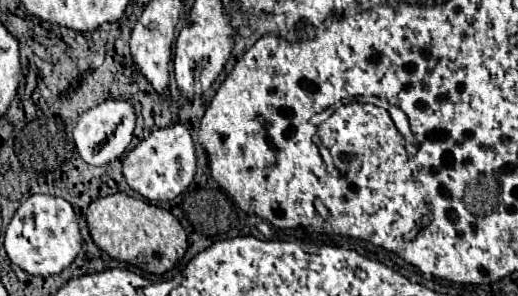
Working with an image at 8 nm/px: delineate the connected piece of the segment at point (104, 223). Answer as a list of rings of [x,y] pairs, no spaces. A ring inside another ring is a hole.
[[[115,193],[115,195],[95,199],[87,209],[87,227],[89,227],[89,233],[95,241],[95,245],[101,251],[105,251],[109,257],[113,257],[117,261],[131,263],[131,265],[139,267],[141,271],[153,273],[153,275],[163,275],[165,271],[173,269],[183,259],[183,255],[187,251],[185,229],[167,209],[155,207],[155,205],[143,201],[143,199],[133,199],[127,193]]]

